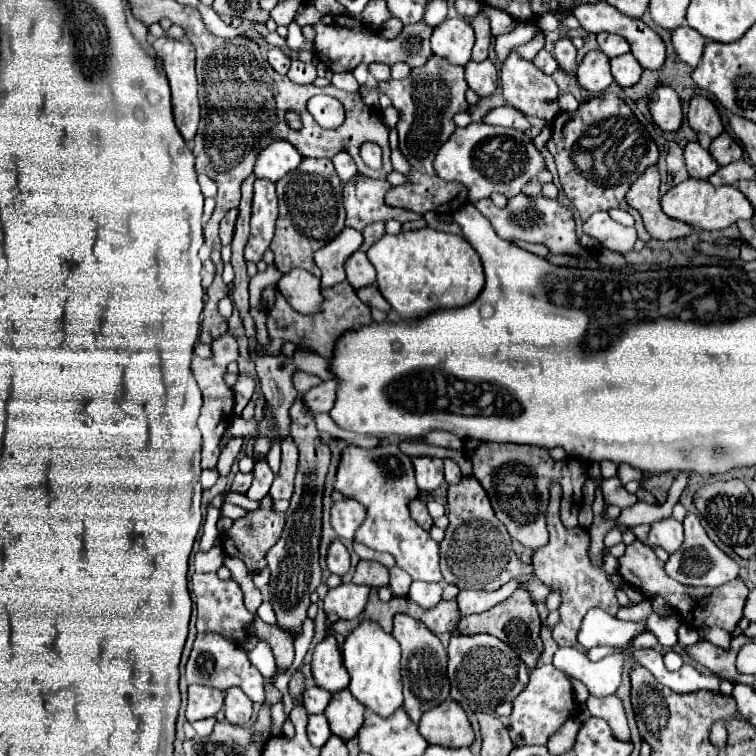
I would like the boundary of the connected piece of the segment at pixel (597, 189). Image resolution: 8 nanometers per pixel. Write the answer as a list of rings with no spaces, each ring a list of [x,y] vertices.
[[[604,93],[582,103],[572,113],[562,113],[550,127],[552,137],[546,147],[556,159],[560,185],[582,221],[596,211],[608,211],[612,207],[630,209],[624,195],[646,167],[658,161],[658,147],[632,109],[614,93]]]

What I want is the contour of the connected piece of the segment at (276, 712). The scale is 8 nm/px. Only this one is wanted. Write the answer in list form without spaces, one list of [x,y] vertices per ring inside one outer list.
[[[282,699],[272,706],[271,715],[272,715],[271,736],[282,735],[282,725],[287,719],[287,715],[284,713]]]

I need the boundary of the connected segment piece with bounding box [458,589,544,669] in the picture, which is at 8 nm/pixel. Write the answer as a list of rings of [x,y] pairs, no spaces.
[[[522,589],[514,591],[506,601],[498,603],[490,611],[484,611],[484,613],[478,613],[478,615],[466,615],[458,623],[458,631],[462,635],[490,633],[490,635],[506,641],[530,669],[536,667],[536,663],[538,663],[538,659],[544,651],[544,645],[542,645],[542,639],[540,639],[540,629],[542,629],[542,621],[540,621],[538,609],[532,603],[530,595],[526,595],[526,591],[522,591]]]

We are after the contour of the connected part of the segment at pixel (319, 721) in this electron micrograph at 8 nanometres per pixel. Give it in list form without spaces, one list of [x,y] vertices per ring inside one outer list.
[[[308,715],[308,737],[314,743],[314,747],[322,747],[330,739],[330,727],[328,719],[324,715]]]

